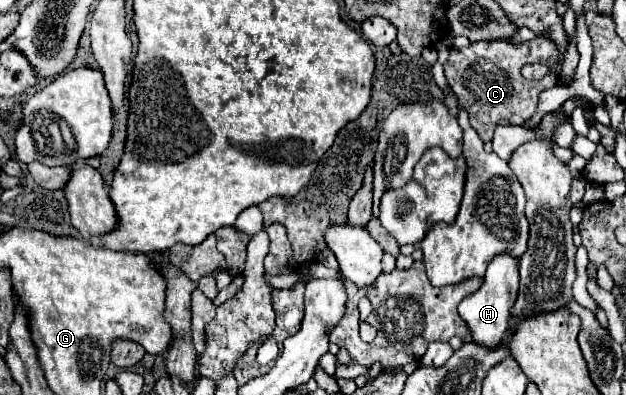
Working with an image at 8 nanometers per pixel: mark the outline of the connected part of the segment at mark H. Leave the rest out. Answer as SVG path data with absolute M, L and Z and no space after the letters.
M497 255L497 259L493 259L489 263L483 279L485 281L479 287L479 291L461 301L459 317L469 327L473 343L477 343L481 347L487 347L487 349L495 349L503 343L505 331L509 329L511 307L517 299L517 289L519 289L519 263L509 255Z

